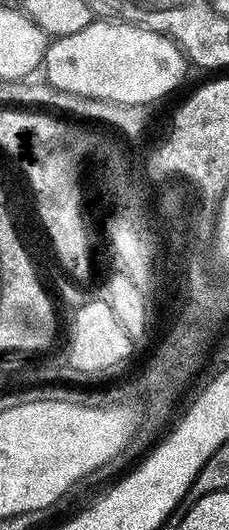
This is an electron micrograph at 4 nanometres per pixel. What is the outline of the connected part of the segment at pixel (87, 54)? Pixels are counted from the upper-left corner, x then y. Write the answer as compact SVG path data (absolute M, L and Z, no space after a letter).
M93 20L86 29L55 39L47 46L42 62L45 82L58 90L94 100L151 106L183 81L188 68L179 44L158 32L136 23Z

